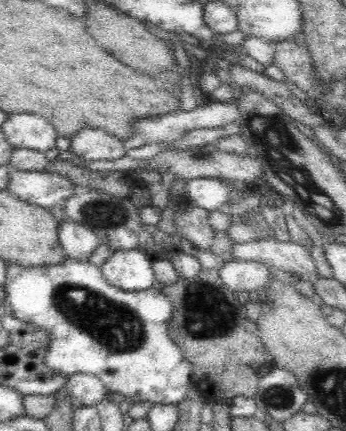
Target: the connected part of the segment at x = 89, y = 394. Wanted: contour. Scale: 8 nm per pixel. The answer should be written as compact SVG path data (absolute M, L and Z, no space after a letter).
M90 374L71 375L64 387L75 408L97 406L97 403L107 396L104 384L96 376Z

